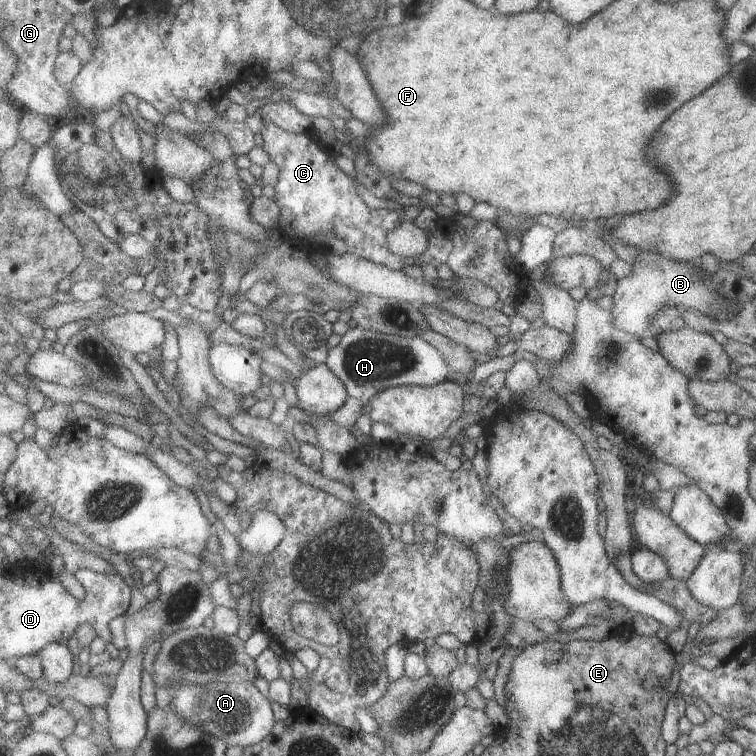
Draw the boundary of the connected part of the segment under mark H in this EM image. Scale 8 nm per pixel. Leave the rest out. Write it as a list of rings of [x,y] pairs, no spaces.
[[[361,326],[349,328],[343,335],[340,343],[330,350],[327,367],[335,372],[336,376],[347,386],[350,397],[369,404],[377,396],[392,387],[402,385],[434,386],[437,382],[444,382],[450,373],[444,356],[421,337],[407,339],[398,335],[382,334],[375,330],[365,330]]]

